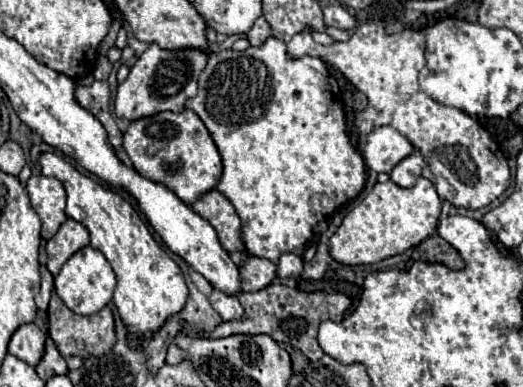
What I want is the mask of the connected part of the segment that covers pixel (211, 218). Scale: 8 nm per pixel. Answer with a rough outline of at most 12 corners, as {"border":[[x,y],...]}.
{"border":[[218,190],[192,210],[216,228],[228,252],[244,250],[240,216]]}

